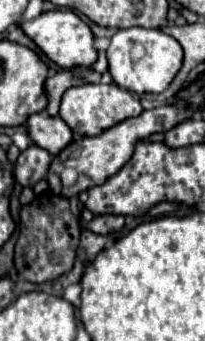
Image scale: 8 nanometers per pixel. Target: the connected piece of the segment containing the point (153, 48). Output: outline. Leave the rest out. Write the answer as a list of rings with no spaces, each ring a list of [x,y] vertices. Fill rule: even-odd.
[[[126,28],[118,30],[112,36],[110,48],[108,48],[108,62],[110,62],[110,74],[114,82],[130,92],[164,92],[176,72],[182,66],[182,46],[178,40],[174,40],[170,34],[164,34],[160,28]],[[134,44],[144,46],[144,56],[140,60],[132,60],[132,48]]]

